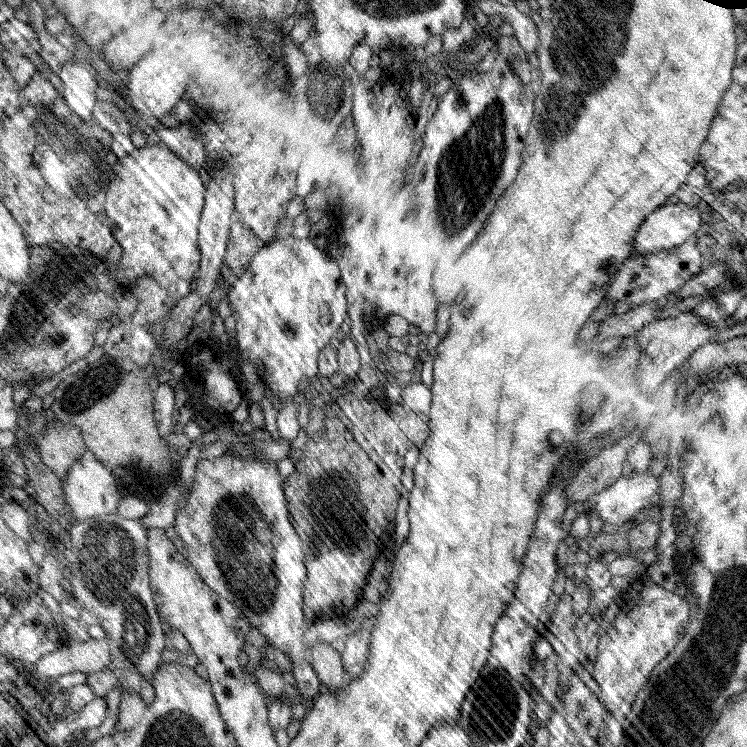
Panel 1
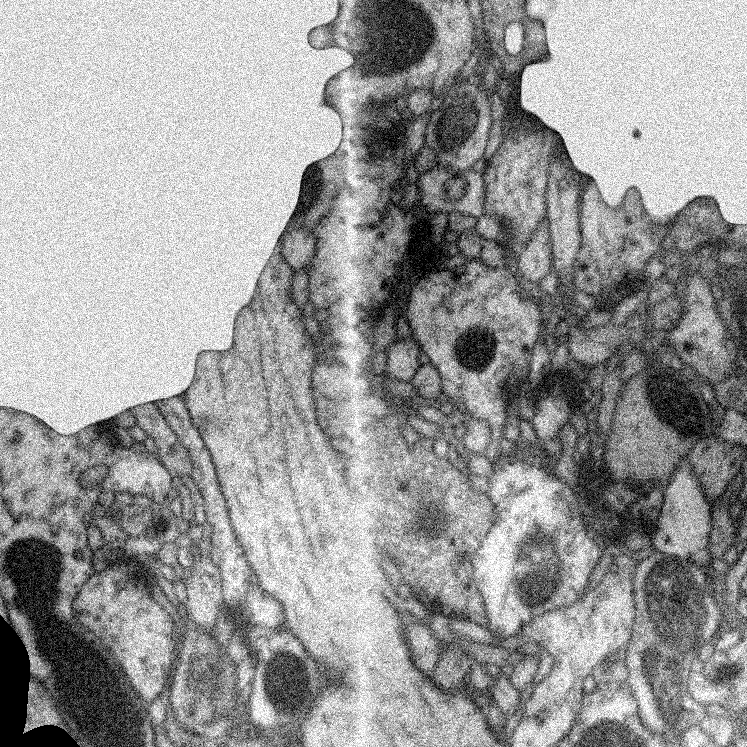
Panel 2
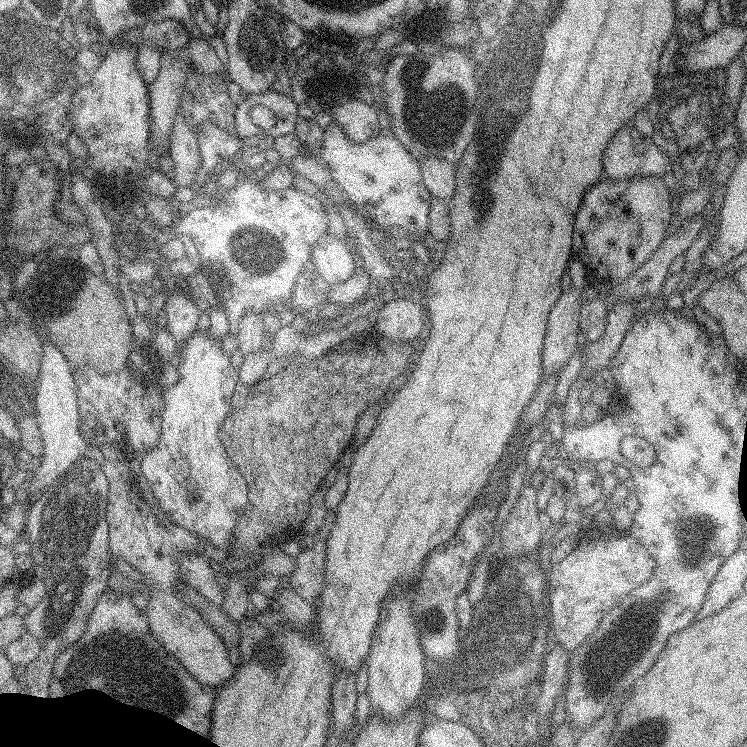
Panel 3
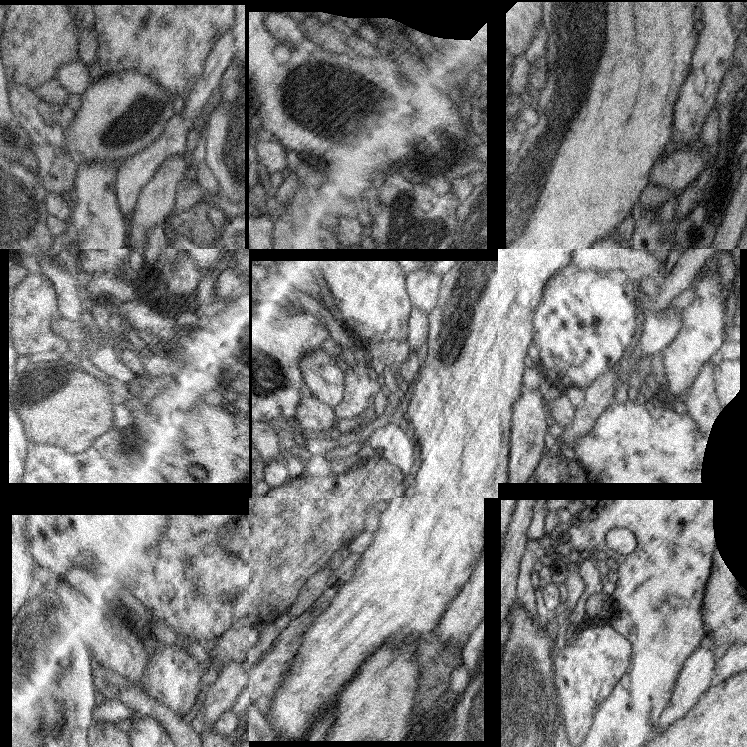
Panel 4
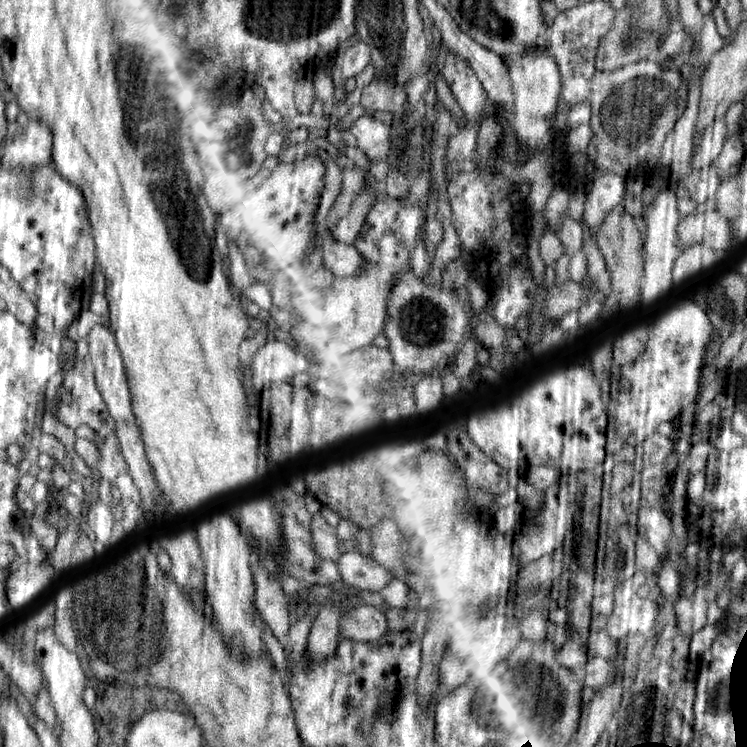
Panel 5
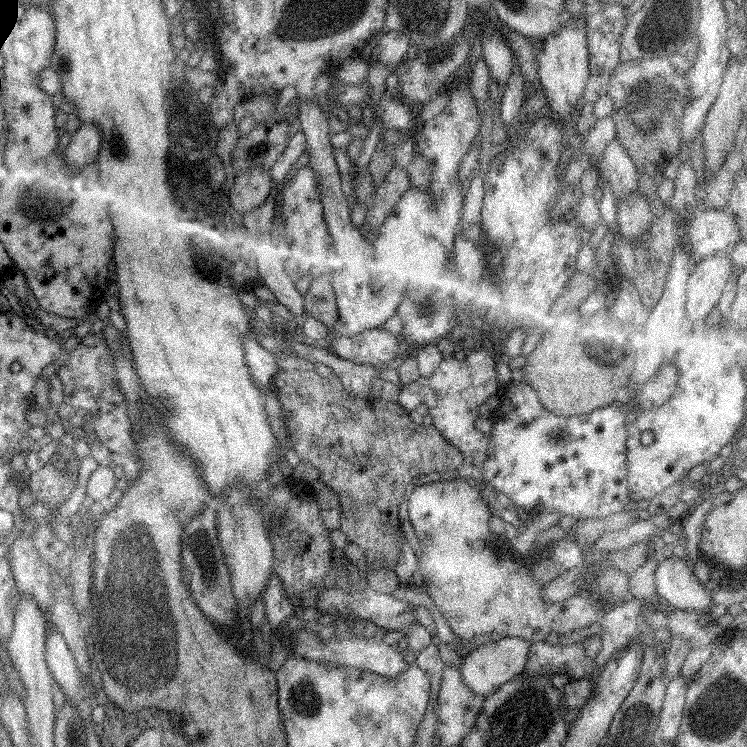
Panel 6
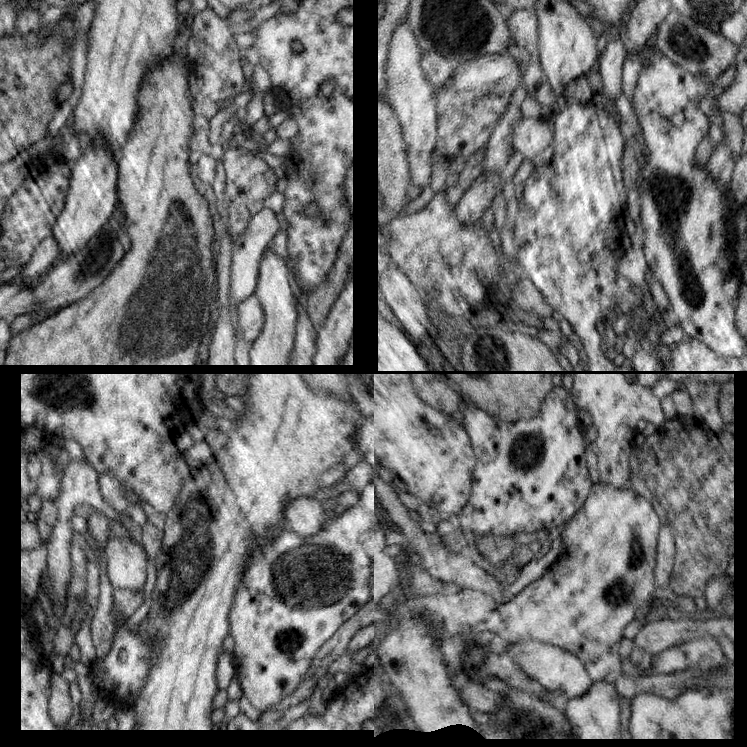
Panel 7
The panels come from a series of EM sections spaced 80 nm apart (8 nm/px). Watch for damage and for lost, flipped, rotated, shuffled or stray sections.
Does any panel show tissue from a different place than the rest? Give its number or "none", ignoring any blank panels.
none

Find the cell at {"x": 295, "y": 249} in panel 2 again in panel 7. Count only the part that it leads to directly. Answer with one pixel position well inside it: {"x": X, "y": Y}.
{"x": 126, "y": 562}

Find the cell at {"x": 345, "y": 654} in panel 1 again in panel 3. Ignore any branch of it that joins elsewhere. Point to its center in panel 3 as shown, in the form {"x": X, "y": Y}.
{"x": 307, "y": 584}

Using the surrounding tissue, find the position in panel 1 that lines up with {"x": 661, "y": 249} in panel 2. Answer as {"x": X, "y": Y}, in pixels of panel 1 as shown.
{"x": 121, "y": 241}

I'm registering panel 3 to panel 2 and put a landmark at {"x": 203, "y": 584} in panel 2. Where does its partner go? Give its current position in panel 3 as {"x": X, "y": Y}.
{"x": 517, "y": 535}

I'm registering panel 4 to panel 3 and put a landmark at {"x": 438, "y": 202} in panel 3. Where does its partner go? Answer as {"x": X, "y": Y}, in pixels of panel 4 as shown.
{"x": 418, "y": 319}

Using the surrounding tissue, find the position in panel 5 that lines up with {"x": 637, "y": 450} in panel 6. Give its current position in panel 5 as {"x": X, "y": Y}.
{"x": 616, "y": 399}

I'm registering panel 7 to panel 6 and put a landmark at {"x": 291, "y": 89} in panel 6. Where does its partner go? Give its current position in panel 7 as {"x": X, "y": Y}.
{"x": 85, "y": 465}

